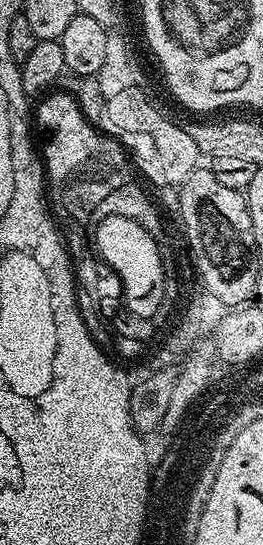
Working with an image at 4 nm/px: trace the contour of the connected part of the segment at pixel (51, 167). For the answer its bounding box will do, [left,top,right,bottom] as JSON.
[36,94,128,216]

